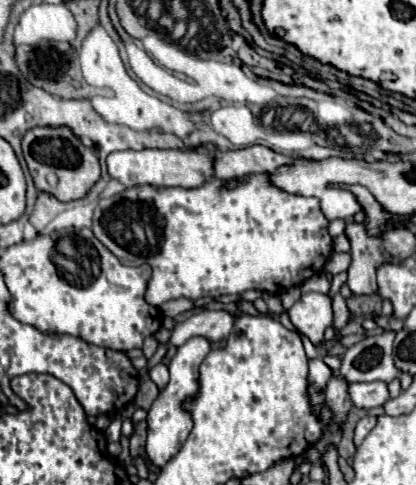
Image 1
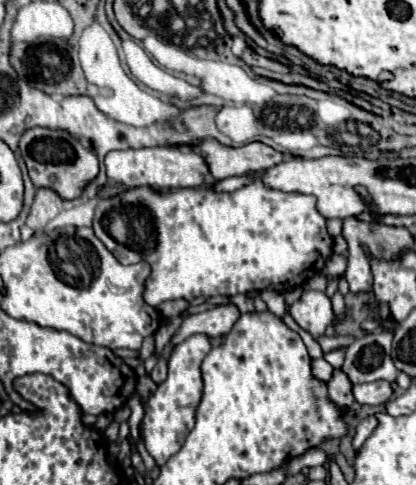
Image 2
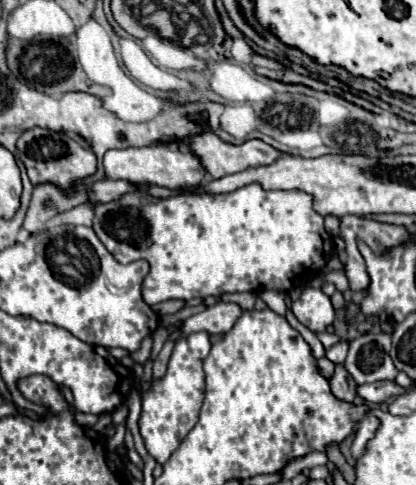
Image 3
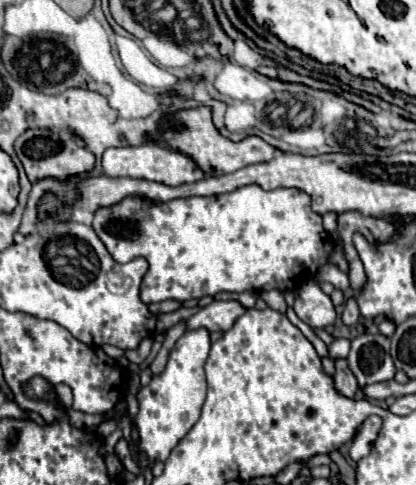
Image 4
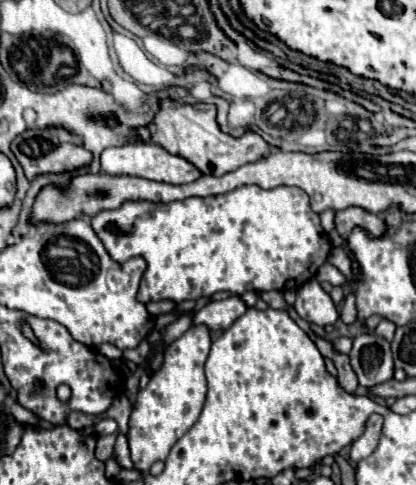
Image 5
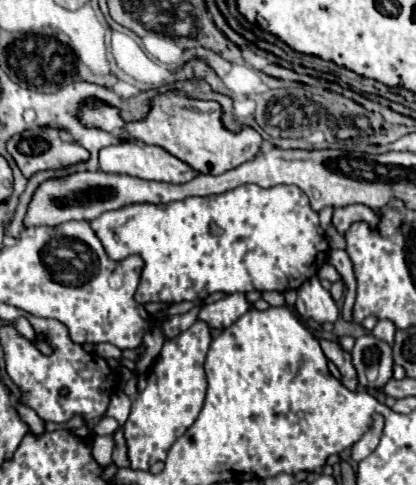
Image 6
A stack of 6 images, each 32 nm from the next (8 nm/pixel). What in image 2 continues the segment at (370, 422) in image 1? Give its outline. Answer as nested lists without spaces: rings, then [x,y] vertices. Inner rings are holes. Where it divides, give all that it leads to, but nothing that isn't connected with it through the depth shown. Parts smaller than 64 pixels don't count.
[[[370,416],[370,418],[366,418],[366,420],[362,420],[360,424],[358,424],[358,428],[356,428],[356,434],[354,434],[354,448],[358,450],[360,446],[362,446],[362,442],[372,434],[372,430],[376,428],[376,418],[374,416]]]

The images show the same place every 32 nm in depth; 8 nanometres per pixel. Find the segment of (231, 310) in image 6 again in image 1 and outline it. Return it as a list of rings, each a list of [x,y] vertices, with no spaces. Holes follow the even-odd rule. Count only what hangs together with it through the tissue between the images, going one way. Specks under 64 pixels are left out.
[[[206,310],[180,322],[170,336],[170,344],[180,346],[192,336],[204,336],[208,342],[222,342],[228,338],[234,320],[236,318],[224,310]]]

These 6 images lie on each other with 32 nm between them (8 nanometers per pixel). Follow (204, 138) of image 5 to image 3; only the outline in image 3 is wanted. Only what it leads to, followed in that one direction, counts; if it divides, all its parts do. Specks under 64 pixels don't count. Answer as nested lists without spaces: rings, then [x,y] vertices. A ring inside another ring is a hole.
[[[210,130],[200,136],[192,136],[184,140],[186,144],[204,164],[206,172],[212,178],[224,178],[236,172],[244,172],[244,168],[258,168],[264,164],[274,164],[282,154],[262,140],[248,140],[240,146],[232,146],[222,142]]]

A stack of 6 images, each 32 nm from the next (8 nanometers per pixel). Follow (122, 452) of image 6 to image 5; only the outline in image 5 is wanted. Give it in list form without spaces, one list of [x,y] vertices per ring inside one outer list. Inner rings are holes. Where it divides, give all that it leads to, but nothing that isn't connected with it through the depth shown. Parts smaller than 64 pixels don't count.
[[[120,433],[116,440],[113,457],[121,467],[134,469],[133,462],[129,454],[130,450],[127,438],[123,433]]]

